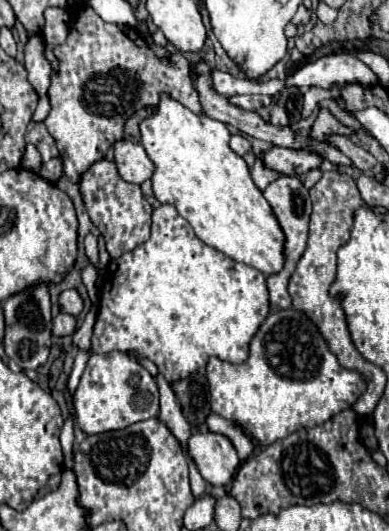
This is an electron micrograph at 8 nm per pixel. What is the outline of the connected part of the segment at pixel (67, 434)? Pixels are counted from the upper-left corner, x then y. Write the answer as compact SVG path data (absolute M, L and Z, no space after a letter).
M71 419L65 421L63 429L61 429L61 447L65 453L65 467L69 469L73 465L73 457L71 457L71 447L73 447L73 423Z

